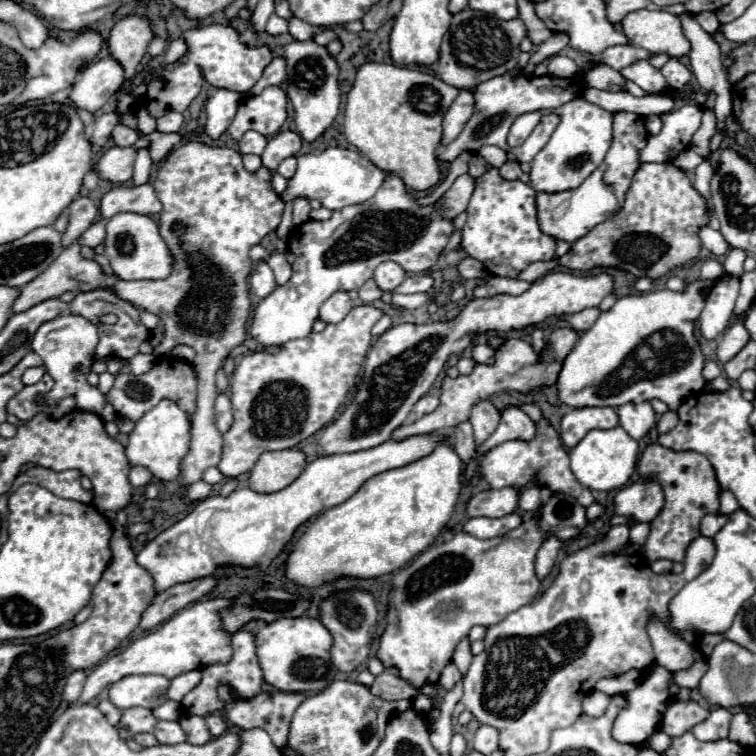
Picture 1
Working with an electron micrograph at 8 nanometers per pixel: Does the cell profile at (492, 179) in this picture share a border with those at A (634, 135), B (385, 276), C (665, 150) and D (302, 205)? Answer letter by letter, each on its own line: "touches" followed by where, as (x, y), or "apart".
A: touches (538, 221)
B: apart
C: apart
D: apart

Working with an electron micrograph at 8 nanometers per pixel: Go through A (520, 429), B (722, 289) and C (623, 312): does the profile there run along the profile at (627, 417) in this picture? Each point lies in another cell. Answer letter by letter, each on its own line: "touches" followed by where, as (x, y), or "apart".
A: apart
B: apart
C: touches (632, 403)

